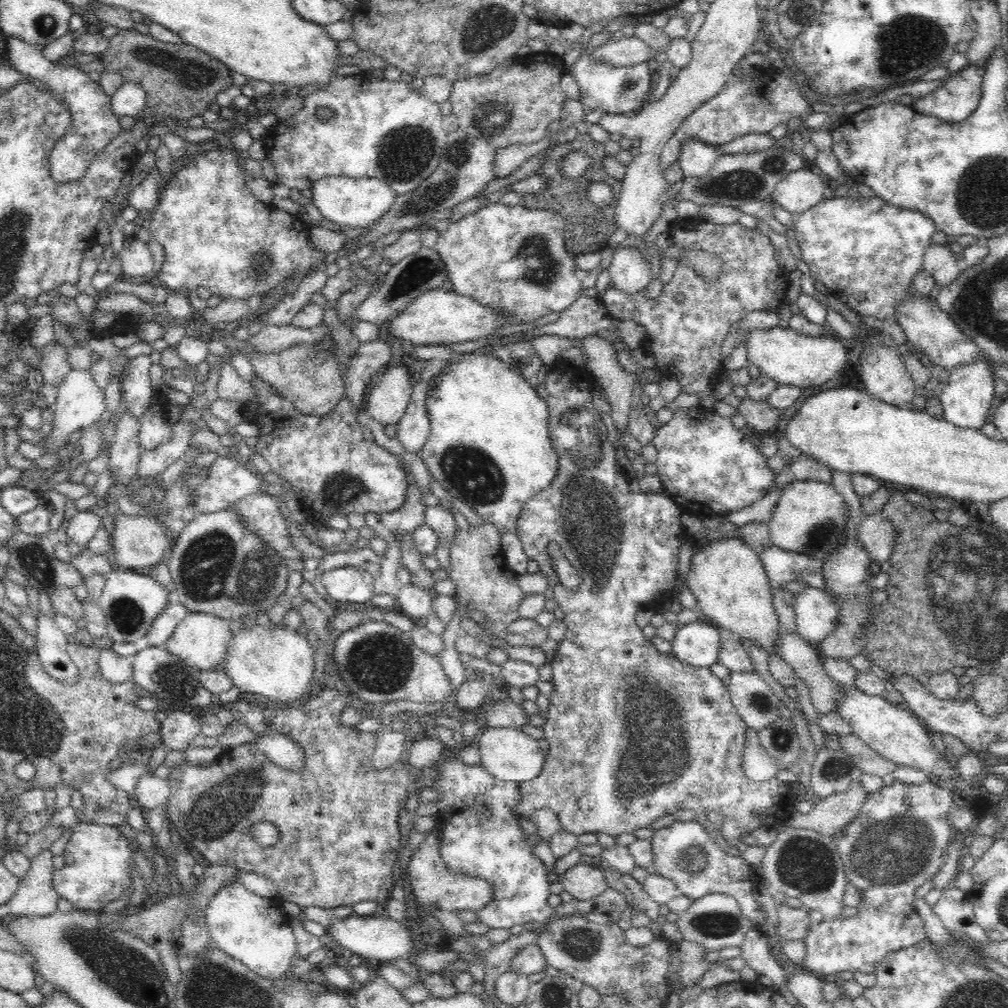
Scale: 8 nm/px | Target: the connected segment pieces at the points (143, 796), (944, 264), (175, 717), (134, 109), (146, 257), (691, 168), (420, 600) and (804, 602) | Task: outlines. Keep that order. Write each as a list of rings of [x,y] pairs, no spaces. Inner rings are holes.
[[[143,774],[135,786],[135,791],[130,795],[135,806],[146,812],[167,804],[171,790],[169,783],[152,774]]]
[[[948,244],[929,245],[922,261],[922,272],[934,277],[936,284],[940,284],[942,288],[956,279],[962,268]]]
[[[170,710],[166,712],[166,715],[166,719],[160,724],[158,730],[161,734],[161,740],[163,740],[163,744],[160,746],[166,745],[169,750],[186,750],[186,748],[190,746],[190,742],[201,734],[201,722],[200,719],[198,719],[198,713]]]
[[[123,83],[111,97],[111,111],[117,118],[137,118],[145,109],[146,94],[140,85]]]
[[[128,240],[120,252],[120,257],[117,270],[123,275],[146,276],[153,272],[154,257],[148,245],[141,241]]]
[[[684,139],[678,163],[684,177],[701,177],[714,166],[719,155],[713,146],[696,139]]]
[[[398,584],[396,604],[399,611],[418,624],[423,623],[433,612],[428,591],[414,585]]]
[[[806,586],[795,594],[796,632],[808,643],[820,643],[840,626],[839,608],[824,589]]]

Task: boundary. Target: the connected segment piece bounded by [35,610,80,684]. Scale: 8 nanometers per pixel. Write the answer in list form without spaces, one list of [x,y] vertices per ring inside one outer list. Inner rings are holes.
[[[40,610],[37,620],[35,644],[44,670],[58,682],[76,684],[80,673],[66,650],[69,644],[68,636],[56,627],[54,617],[49,617],[44,611]]]

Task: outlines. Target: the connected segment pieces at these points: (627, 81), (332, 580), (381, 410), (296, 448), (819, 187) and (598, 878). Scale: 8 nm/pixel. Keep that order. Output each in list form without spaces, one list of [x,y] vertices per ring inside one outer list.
[[[590,52],[582,54],[569,69],[569,72],[578,83],[581,95],[579,102],[592,111],[602,110],[611,115],[632,114],[642,108],[651,99],[654,87],[652,81],[655,80],[655,76],[651,74],[647,63],[614,66],[610,63],[594,61]]]
[[[354,566],[328,570],[320,578],[328,596],[336,602],[360,604],[374,596],[374,578]]]
[[[400,364],[390,366],[376,377],[378,381],[373,379],[371,390],[366,394],[364,409],[378,424],[394,426],[408,408],[413,379],[408,375],[407,368]]]
[[[259,377],[251,381],[250,385],[256,391],[256,398],[245,404],[244,416],[246,420],[256,423],[259,428],[259,435],[252,449],[260,453],[270,464],[272,473],[290,483],[303,512],[308,513],[309,519],[317,525],[321,525],[332,515],[395,512],[407,502],[409,485],[400,457],[376,445],[372,438],[364,437],[363,428],[356,421],[358,410],[352,406],[345,394],[336,408],[326,416],[306,416],[297,411],[291,402],[280,395],[273,395],[269,384]]]
[[[798,169],[790,172],[776,185],[774,192],[771,194],[770,202],[776,202],[784,210],[793,215],[800,215],[818,204],[824,198],[824,189],[830,182],[820,172],[815,169]]]
[[[585,859],[562,874],[560,881],[570,896],[585,901],[600,896],[609,887],[604,875],[602,868]]]

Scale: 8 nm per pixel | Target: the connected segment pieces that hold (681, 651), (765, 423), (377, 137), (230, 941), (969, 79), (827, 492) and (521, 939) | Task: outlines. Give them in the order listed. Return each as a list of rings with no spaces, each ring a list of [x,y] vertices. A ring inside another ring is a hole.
[[[703,619],[681,626],[672,648],[676,659],[698,668],[710,668],[718,663],[718,652],[723,642],[721,630]]]
[[[746,396],[741,399],[736,410],[745,418],[746,428],[754,428],[762,435],[778,428],[780,412],[770,406],[768,402],[754,402]]]
[[[367,73],[358,74],[347,78],[335,77],[331,82],[320,91],[305,96],[304,108],[298,110],[294,116],[286,120],[279,119],[278,124],[273,126],[265,135],[262,136],[264,147],[266,149],[266,159],[272,160],[277,174],[277,182],[288,186],[290,189],[295,189],[297,192],[301,190],[310,190],[312,184],[320,178],[332,178],[332,176],[345,176],[346,178],[378,178],[383,180],[396,194],[410,194],[414,192],[426,178],[432,176],[432,172],[439,166],[439,159],[443,149],[447,144],[448,133],[442,126],[443,115],[440,112],[440,105],[433,103],[422,89],[412,90],[409,84],[399,80],[398,82],[390,82],[386,79],[377,81],[368,76]],[[318,108],[330,108],[335,112],[335,117],[327,121],[321,121],[316,115]]]
[[[238,881],[218,890],[204,911],[210,944],[262,979],[274,981],[288,975],[294,961],[301,957],[286,914],[269,898],[250,892]]]
[[[966,66],[946,79],[940,88],[914,101],[912,107],[920,114],[949,123],[962,122],[978,108],[985,75],[984,66]]]
[[[812,480],[796,481],[782,490],[767,528],[772,547],[823,561],[844,542],[846,505],[831,485]]]
[[[526,927],[517,935],[511,934],[504,942],[493,944],[484,953],[485,973],[484,982],[486,982],[486,992],[490,994],[490,999],[494,1000],[494,989],[497,979],[511,970],[512,958],[524,950],[526,946],[537,942],[540,929],[530,930]]]

